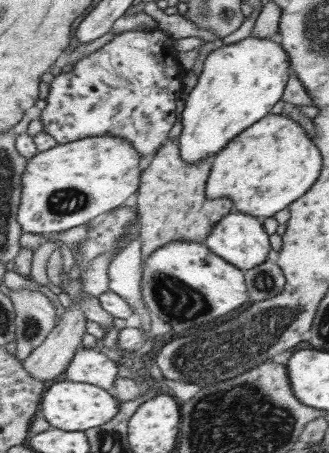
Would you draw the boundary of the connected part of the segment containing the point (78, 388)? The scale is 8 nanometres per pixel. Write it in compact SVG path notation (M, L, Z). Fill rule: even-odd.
M65 379L54 382L49 387L43 395L43 403L39 405L39 412L53 428L69 432L85 432L87 429L109 424L109 421L120 413L120 403L121 401L111 397L107 390L100 386Z

